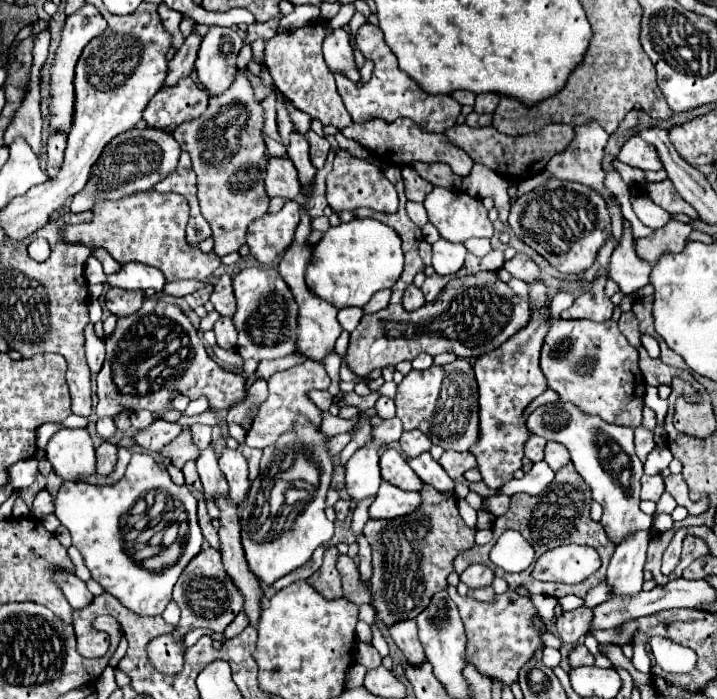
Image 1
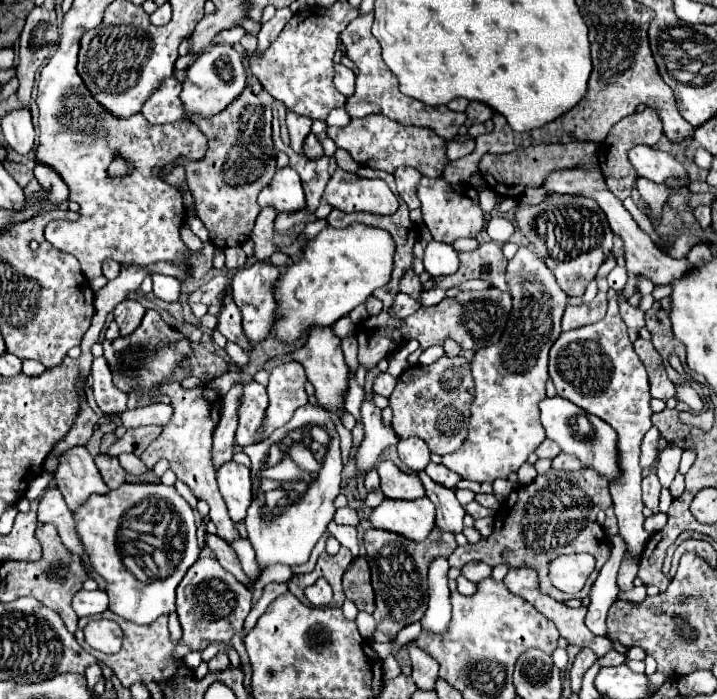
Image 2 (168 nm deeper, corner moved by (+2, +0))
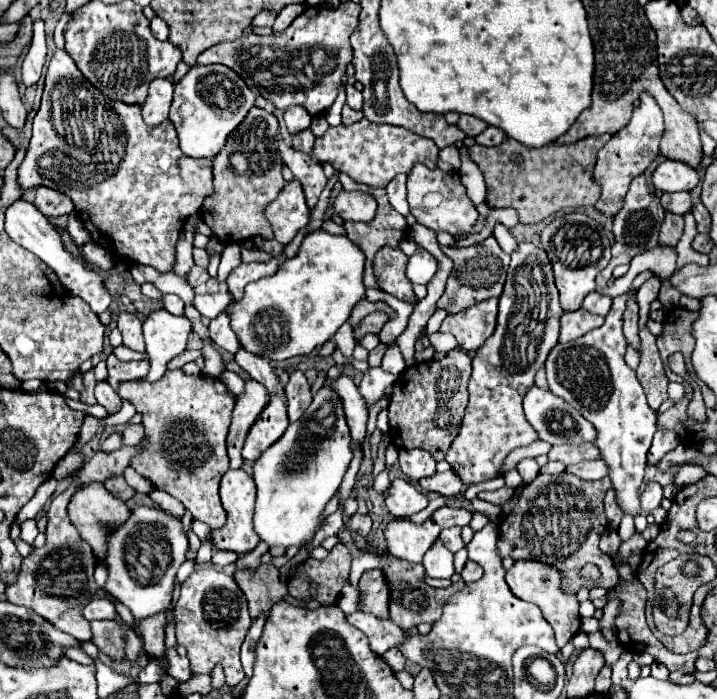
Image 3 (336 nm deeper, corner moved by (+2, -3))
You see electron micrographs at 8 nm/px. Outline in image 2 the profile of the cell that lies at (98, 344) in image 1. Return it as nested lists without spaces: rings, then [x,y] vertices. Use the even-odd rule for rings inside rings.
[[[94,358],[92,360],[92,380],[94,380],[94,396],[96,404],[104,414],[120,414],[126,410],[126,394],[120,392],[112,384],[112,374],[104,358]]]

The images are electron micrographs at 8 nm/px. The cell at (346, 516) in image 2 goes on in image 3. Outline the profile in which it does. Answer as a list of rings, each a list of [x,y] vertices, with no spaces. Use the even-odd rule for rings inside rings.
[[[356,513],[356,515],[352,515],[352,519],[350,519],[350,527],[352,527],[358,535],[368,537],[370,527],[372,527],[372,519],[370,519],[370,515],[360,515],[360,513]]]

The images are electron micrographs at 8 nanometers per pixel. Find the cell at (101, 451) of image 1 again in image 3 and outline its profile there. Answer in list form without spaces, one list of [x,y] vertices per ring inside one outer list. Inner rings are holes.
[[[112,477],[110,481],[104,483],[104,487],[106,487],[114,497],[118,497],[120,501],[128,501],[128,499],[132,499],[132,497],[136,495],[136,491],[124,481],[124,477]]]

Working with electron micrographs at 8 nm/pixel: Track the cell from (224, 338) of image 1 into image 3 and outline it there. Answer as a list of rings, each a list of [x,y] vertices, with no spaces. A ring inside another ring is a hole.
[[[250,379],[246,381],[246,393],[236,397],[238,405],[234,407],[232,413],[232,425],[228,433],[228,457],[230,457],[230,469],[240,469],[244,459],[242,459],[242,445],[244,439],[250,431],[250,427],[256,423],[260,413],[270,401],[270,393],[258,385],[258,381]]]

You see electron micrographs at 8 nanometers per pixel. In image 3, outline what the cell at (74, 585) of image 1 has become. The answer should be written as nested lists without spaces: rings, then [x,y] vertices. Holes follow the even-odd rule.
[[[94,599],[94,601],[90,601],[86,605],[84,617],[88,621],[94,621],[94,619],[114,619],[116,617],[116,609],[114,609],[114,605],[108,599]]]

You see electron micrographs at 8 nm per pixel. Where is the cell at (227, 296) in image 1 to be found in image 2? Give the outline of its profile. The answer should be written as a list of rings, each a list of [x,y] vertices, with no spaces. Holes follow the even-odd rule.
[[[226,292],[224,298],[222,298],[222,308],[218,312],[218,330],[228,340],[236,342],[244,350],[250,350],[250,346],[246,346],[246,336],[242,334],[242,316],[240,316],[240,310],[234,304],[230,292]]]

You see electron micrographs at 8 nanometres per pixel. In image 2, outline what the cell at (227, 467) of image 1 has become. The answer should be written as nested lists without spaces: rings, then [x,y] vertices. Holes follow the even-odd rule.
[[[230,460],[218,470],[218,486],[220,486],[220,492],[228,506],[230,518],[234,522],[244,520],[246,510],[252,502],[250,470],[246,466]]]

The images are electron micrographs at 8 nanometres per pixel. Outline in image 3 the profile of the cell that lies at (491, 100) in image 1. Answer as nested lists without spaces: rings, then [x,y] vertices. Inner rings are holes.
[[[460,115],[460,121],[458,121],[458,127],[468,135],[468,137],[476,137],[480,135],[488,125],[484,121],[478,121],[476,117],[470,117],[470,115]]]

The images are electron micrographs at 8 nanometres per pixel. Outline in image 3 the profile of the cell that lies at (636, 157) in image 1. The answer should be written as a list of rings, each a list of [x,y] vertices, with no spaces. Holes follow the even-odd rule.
[[[662,161],[652,173],[652,185],[660,191],[692,191],[700,177],[694,169],[678,161]]]

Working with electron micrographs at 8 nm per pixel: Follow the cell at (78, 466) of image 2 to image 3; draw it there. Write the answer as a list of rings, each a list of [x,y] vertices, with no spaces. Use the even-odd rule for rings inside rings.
[[[84,485],[70,501],[68,505],[68,515],[74,521],[74,527],[82,533],[82,539],[94,549],[94,555],[98,559],[106,559],[106,543],[108,543],[108,535],[110,531],[114,531],[116,527],[120,527],[124,521],[128,521],[130,517],[130,509],[126,507],[124,501],[118,501],[116,497],[112,497],[104,485]]]

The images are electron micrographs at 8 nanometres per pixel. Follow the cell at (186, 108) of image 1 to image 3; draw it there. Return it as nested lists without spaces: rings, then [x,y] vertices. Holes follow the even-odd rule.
[[[154,79],[148,89],[148,97],[142,103],[142,117],[150,125],[158,125],[168,119],[174,85],[168,79]]]

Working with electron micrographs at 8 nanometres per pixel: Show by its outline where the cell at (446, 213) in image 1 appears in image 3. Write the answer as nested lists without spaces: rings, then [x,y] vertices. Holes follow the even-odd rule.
[[[416,163],[408,173],[406,199],[410,213],[418,223],[426,225],[432,231],[448,231],[450,235],[468,235],[476,223],[478,211],[466,195],[466,187],[460,183],[458,173],[446,173],[442,169],[428,169],[422,163]]]

